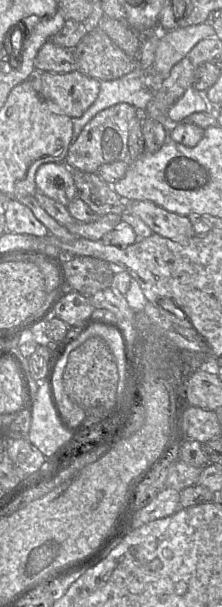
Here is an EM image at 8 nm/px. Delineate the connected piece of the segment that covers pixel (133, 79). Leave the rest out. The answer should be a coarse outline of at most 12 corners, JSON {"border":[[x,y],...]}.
{"border":[[148,70],[100,81],[97,99],[72,119],[72,141],[96,114],[127,103],[143,114],[154,96]]}

